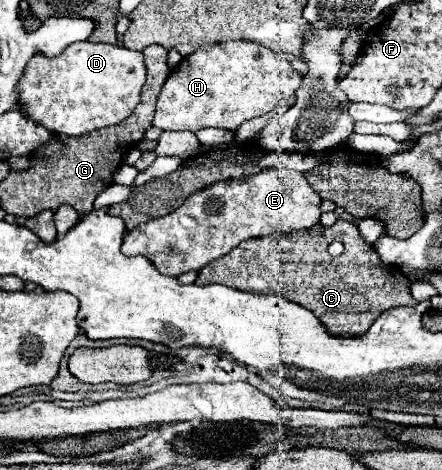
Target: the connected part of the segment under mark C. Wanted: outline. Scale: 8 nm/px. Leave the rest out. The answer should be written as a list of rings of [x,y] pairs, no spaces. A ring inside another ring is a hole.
[[[338,219],[332,227],[310,227],[308,231],[272,233],[242,241],[228,255],[208,263],[198,271],[196,285],[222,283],[258,295],[284,295],[306,307],[332,335],[360,335],[384,311],[398,305],[416,305],[410,295],[410,281],[398,267],[384,265],[374,247],[364,243],[356,223]],[[340,241],[344,251],[338,257],[328,253],[328,245]]]

